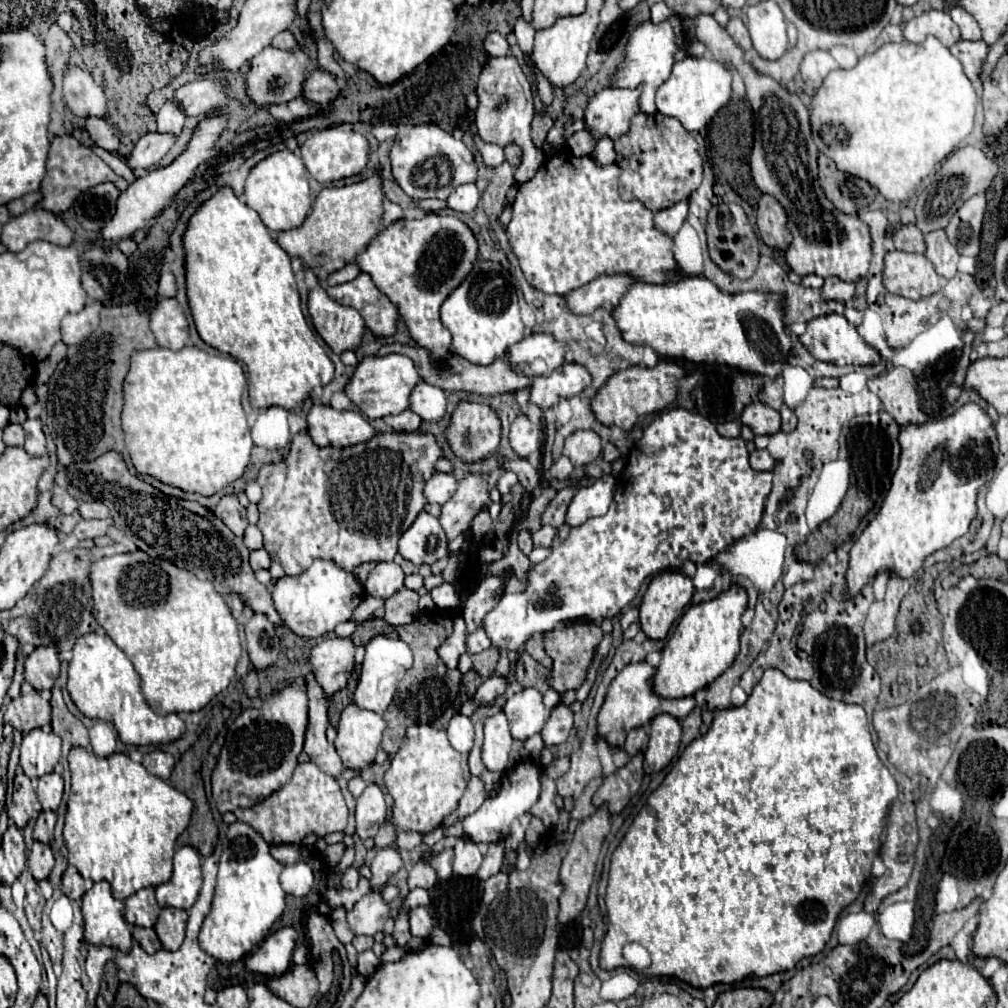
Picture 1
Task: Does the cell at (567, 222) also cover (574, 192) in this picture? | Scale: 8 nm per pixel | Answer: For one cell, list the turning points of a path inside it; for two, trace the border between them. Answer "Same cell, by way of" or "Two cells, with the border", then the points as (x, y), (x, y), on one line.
Same cell, by way of (573, 208)

